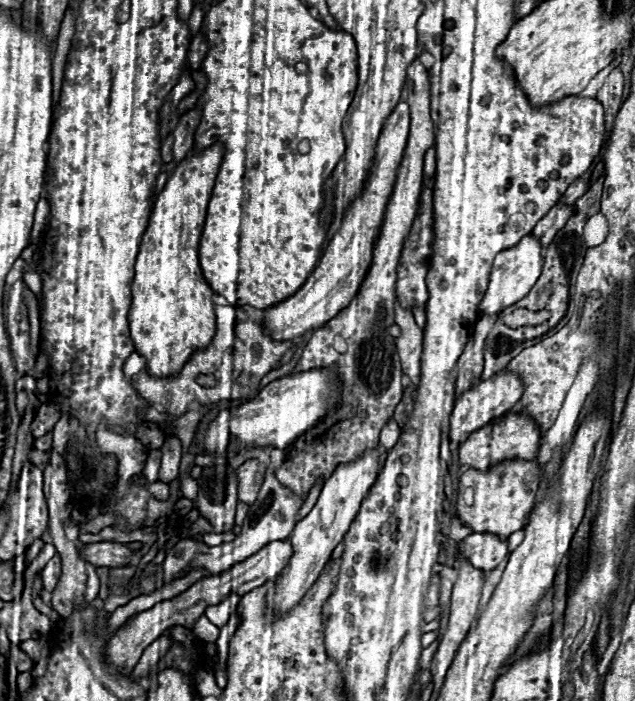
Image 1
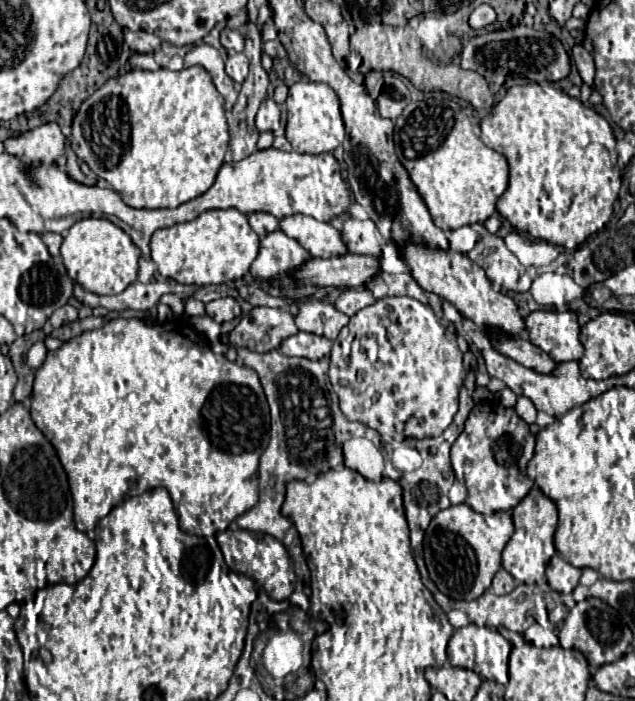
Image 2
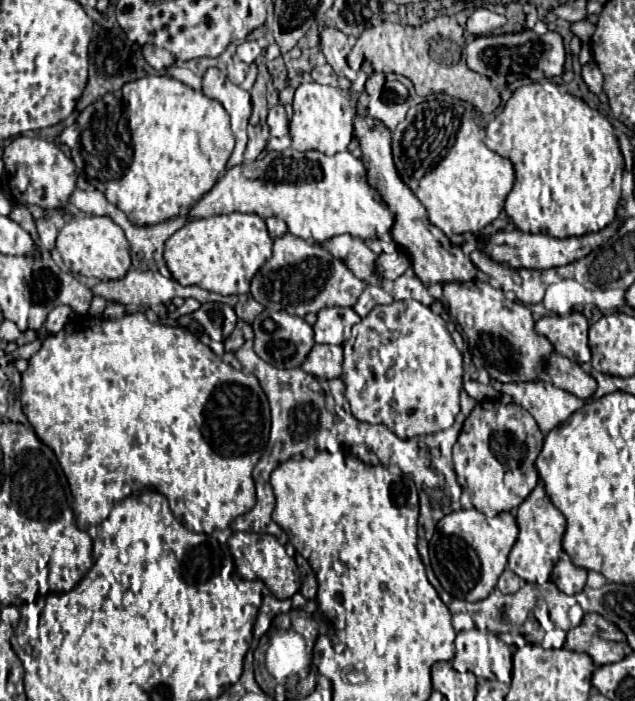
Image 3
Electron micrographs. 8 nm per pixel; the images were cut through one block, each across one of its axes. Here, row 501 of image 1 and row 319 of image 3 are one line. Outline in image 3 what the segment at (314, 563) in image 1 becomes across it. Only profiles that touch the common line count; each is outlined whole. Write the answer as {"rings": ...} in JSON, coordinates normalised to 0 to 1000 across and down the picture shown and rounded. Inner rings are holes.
{"rings":[[[507,439],[494,462],[494,485],[501,491],[542,491],[551,482],[551,468],[567,456],[554,439]]]}

